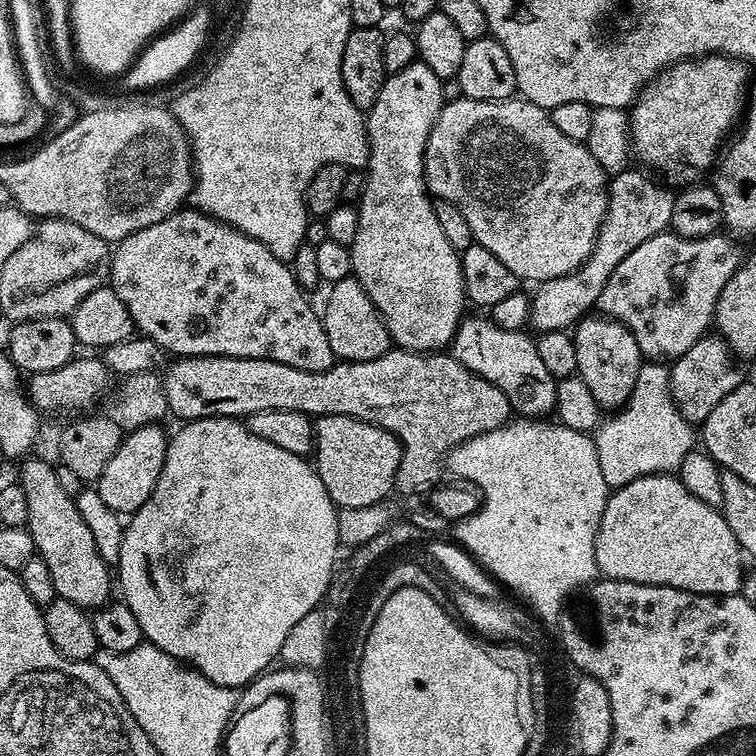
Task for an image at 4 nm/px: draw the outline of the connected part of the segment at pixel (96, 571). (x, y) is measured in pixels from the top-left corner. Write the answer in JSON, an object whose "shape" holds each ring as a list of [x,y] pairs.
{"shape":[[[28,458],[19,465],[20,477],[18,483],[21,490],[26,494],[26,506],[28,507],[28,522],[26,529],[33,538],[35,551],[50,566],[50,579],[54,582],[54,590],[59,599],[66,602],[74,602],[74,606],[85,610],[99,610],[109,603],[108,596],[114,592],[114,576],[110,573],[110,565],[104,561],[102,554],[98,554],[98,546],[94,546],[94,538],[82,522],[82,514],[78,514],[78,506],[75,499],[62,490],[62,482],[58,482],[58,474],[53,465],[48,465],[44,460],[32,460]]]}

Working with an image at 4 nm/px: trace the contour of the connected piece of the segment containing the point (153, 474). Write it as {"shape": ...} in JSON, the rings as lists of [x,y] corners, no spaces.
{"shape":[[[147,424],[141,428],[133,428],[125,435],[123,442],[114,450],[114,458],[106,462],[106,470],[94,481],[98,494],[102,494],[106,506],[121,514],[137,512],[154,494],[154,486],[158,486],[158,474],[162,474],[162,466],[166,462],[169,433],[163,432],[160,424]]]}

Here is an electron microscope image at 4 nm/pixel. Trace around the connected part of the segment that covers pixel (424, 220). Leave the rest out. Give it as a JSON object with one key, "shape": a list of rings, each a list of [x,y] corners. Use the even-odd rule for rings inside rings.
{"shape":[[[422,63],[406,66],[406,70],[398,70],[391,73],[385,79],[382,90],[374,102],[374,106],[366,112],[366,143],[368,146],[368,163],[364,178],[364,189],[360,191],[360,199],[356,213],[358,214],[358,235],[354,237],[351,244],[352,249],[352,275],[356,281],[370,294],[370,300],[380,311],[380,317],[386,322],[386,330],[392,335],[393,345],[397,348],[405,348],[407,352],[438,352],[447,349],[452,343],[456,327],[460,325],[462,317],[466,312],[466,297],[464,294],[464,279],[462,278],[462,266],[460,265],[460,253],[450,246],[446,234],[442,234],[442,226],[438,226],[438,214],[434,214],[434,200],[428,191],[428,184],[424,180],[424,151],[426,142],[430,138],[430,130],[443,110],[446,101],[443,98],[443,81],[430,70],[430,66]]]}

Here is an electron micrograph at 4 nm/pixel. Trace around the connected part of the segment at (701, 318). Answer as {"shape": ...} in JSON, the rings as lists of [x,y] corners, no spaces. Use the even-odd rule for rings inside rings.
{"shape":[[[671,230],[659,232],[654,238],[646,238],[642,246],[630,250],[630,254],[626,254],[626,258],[614,266],[614,274],[600,295],[599,311],[631,330],[634,342],[638,342],[640,347],[641,357],[652,362],[676,360],[713,327],[715,304],[722,294],[722,288],[742,263],[742,252],[740,256],[740,248],[735,243],[739,244],[728,234],[691,240]]]}

